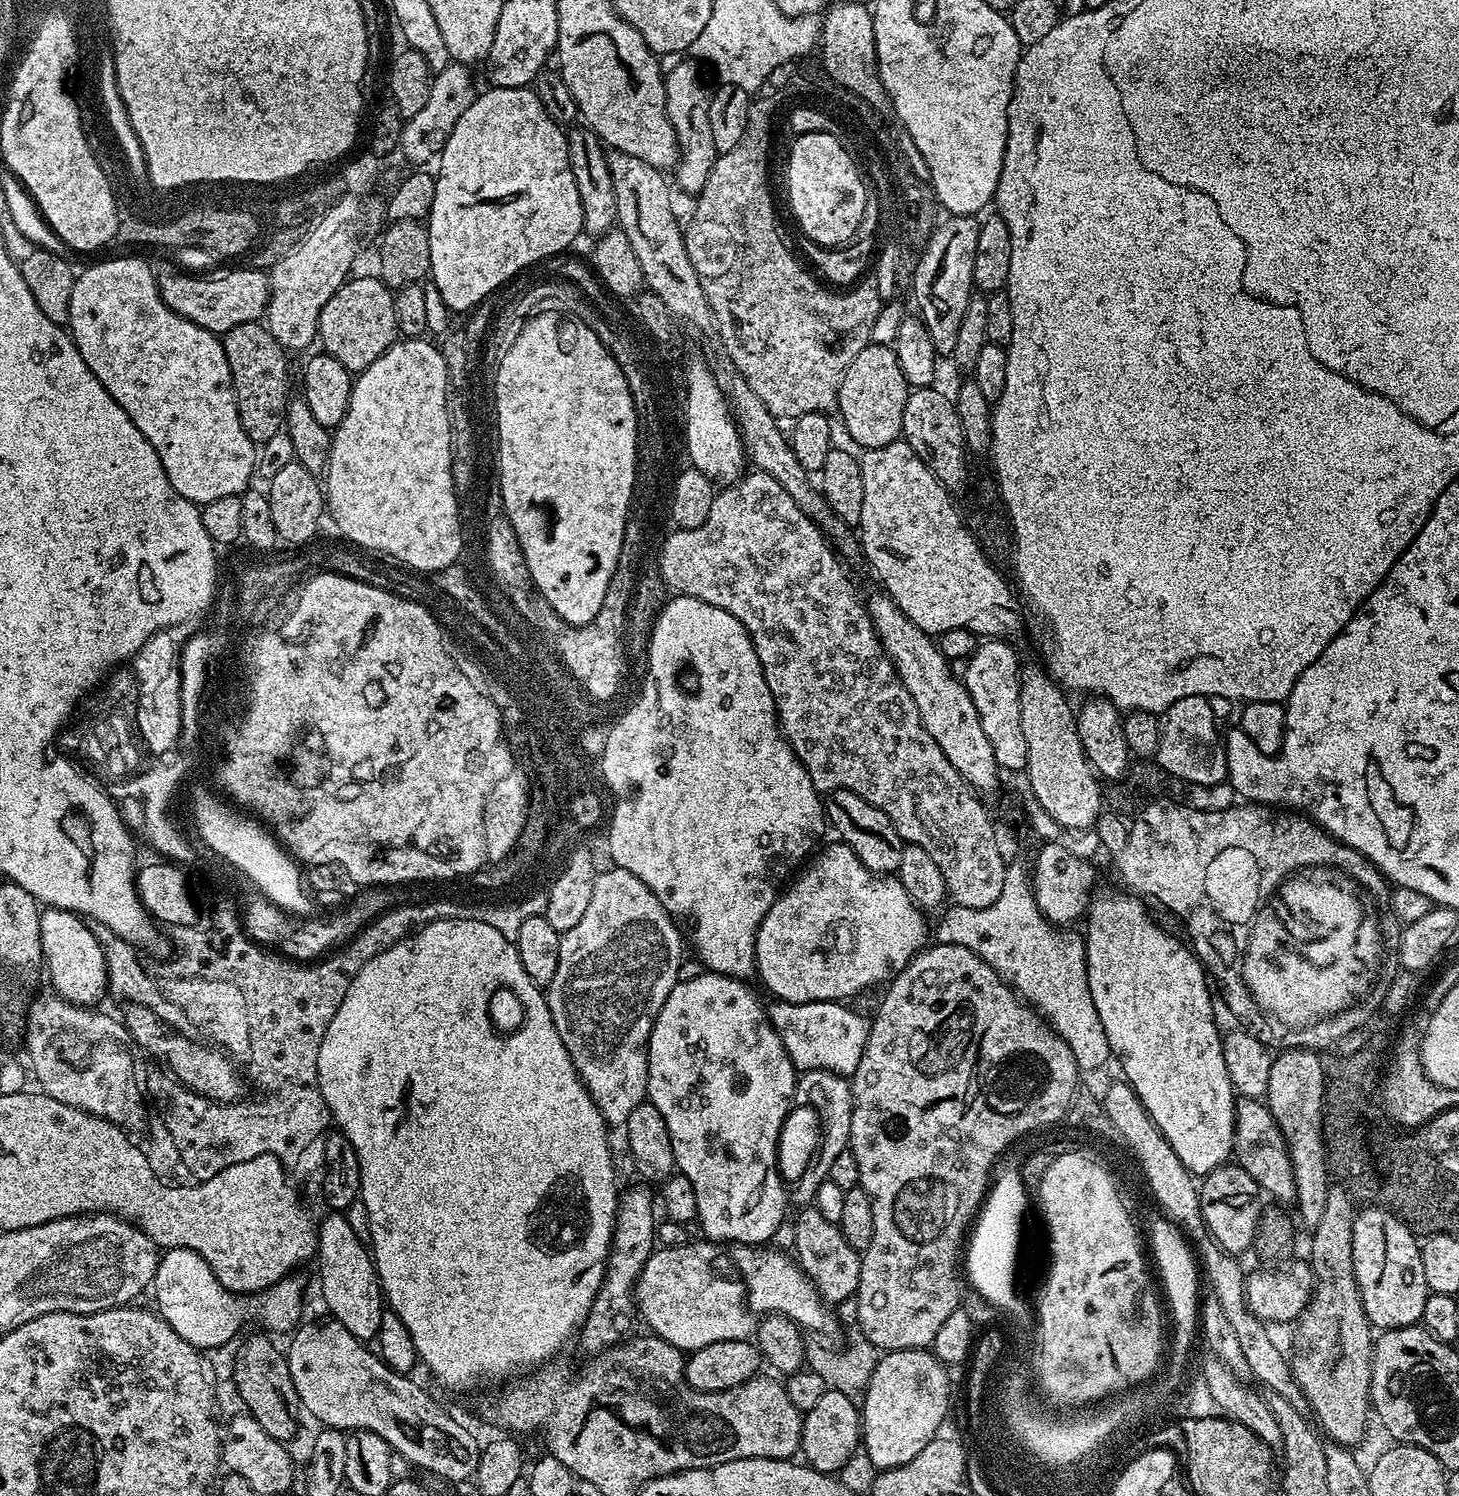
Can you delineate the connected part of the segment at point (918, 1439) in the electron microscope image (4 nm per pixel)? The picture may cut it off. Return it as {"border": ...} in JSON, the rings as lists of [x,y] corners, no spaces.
{"border":[[[927,1348],[884,1352],[877,1359],[874,1374],[862,1393],[862,1450],[877,1470],[897,1468],[910,1462],[914,1454],[926,1450],[928,1443],[937,1439],[939,1432],[936,1431],[948,1416],[948,1395],[952,1392],[948,1385],[948,1372],[949,1369]]]}

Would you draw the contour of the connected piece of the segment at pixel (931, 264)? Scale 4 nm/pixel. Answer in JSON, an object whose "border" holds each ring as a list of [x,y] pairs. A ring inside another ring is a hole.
{"border":[[[949,215],[933,227],[931,236],[920,250],[920,261],[912,275],[910,293],[916,299],[915,311],[930,330],[937,357],[951,357],[958,338],[962,314],[974,295],[974,250],[978,250],[978,230],[981,221],[976,216]]]}

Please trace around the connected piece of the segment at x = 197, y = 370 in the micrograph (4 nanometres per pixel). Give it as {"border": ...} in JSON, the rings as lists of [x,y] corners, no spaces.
{"border":[[[116,256],[113,260],[104,260],[101,264],[92,264],[84,273],[77,275],[72,282],[72,293],[70,294],[70,314],[68,315],[67,331],[76,344],[78,354],[82,354],[82,362],[90,366],[94,378],[106,386],[106,390],[126,410],[130,422],[142,430],[146,442],[154,446],[158,458],[162,462],[162,470],[166,470],[166,478],[170,478],[170,486],[182,494],[192,504],[203,506],[214,502],[214,498],[230,498],[231,496],[240,496],[247,492],[253,483],[252,471],[256,468],[257,445],[252,443],[251,438],[246,434],[246,430],[240,421],[238,406],[236,405],[236,391],[232,385],[232,371],[228,365],[228,359],[224,353],[224,345],[221,337],[215,332],[206,330],[170,310],[166,302],[160,298],[160,286],[157,273],[152,273],[152,268],[144,260],[139,260],[136,256]]]}

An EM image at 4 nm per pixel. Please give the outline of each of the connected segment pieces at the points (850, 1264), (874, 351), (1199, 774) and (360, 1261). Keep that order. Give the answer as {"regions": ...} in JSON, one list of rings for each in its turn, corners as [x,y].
{"regions":[[[[814,1206],[801,1209],[794,1224],[794,1250],[796,1262],[812,1280],[819,1294],[832,1306],[855,1295],[861,1277],[861,1253],[850,1246],[839,1225],[830,1222]]],[[[871,343],[864,347],[843,375],[836,407],[853,442],[867,450],[886,446],[899,439],[902,434],[902,412],[909,391],[910,386],[902,374],[896,352],[891,345]]],[[[1187,696],[1178,698],[1178,702],[1159,713],[1160,749],[1157,750],[1154,760],[1170,775],[1184,783],[1214,787],[1226,780],[1228,767],[1223,747],[1218,746],[1216,716],[1208,704],[1211,704],[1209,697]]],[[[328,1214],[318,1224],[320,1233],[320,1296],[332,1311],[331,1319],[363,1342],[375,1341],[380,1333],[380,1319],[386,1311],[382,1299],[380,1277],[376,1274],[376,1261],[369,1245],[359,1240],[344,1214]]]]}

